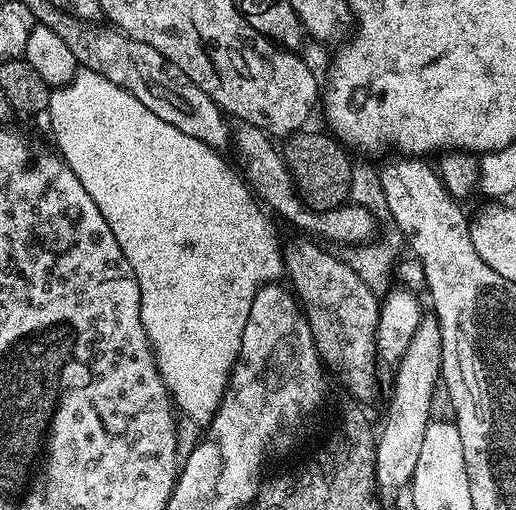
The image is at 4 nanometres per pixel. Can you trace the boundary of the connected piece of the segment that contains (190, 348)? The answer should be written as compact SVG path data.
M79 67L69 84L52 92L45 117L46 120L51 120L51 129L55 132L54 148L71 168L73 175L81 179L81 187L89 191L89 199L97 203L97 211L105 215L105 223L109 223L113 239L117 239L125 259L129 259L129 267L133 267L133 275L137 275L141 291L141 323L145 327L145 335L151 340L151 349L155 353L155 362L159 365L159 374L171 392L171 398L178 412L182 416L184 413L195 425L200 427L210 425L216 411L219 410L223 393L231 382L235 360L239 358L241 335L245 335L245 323L249 323L249 307L253 307L253 295L257 295L262 285L278 282L285 273L281 241L275 238L275 229L271 226L272 218L265 212L264 206L257 200L246 180L238 172L235 174L219 158L222 156L216 150L208 147L201 139L185 135L185 131L177 131L177 127L165 123L165 119L157 119L157 115L153 115L153 111L149 111L149 107L145 107L141 99L129 95L129 91L117 87L117 83L109 83L109 79L105 79L105 75L97 75L97 71Z

